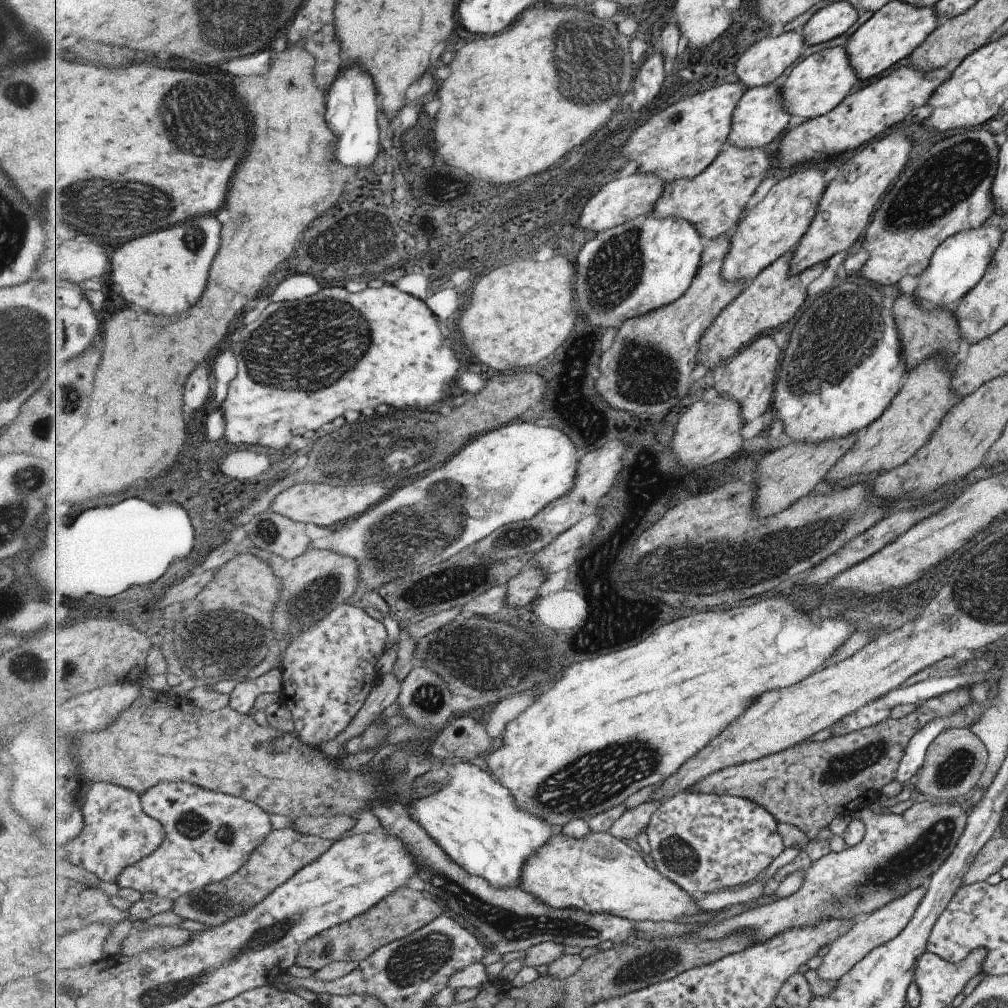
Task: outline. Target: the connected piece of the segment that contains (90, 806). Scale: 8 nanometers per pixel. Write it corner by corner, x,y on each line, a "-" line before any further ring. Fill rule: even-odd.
97,782
83,812
86,828
82,835
64,844
72,871
93,881
117,882
130,865
146,859
162,846
166,827
143,807
141,794
114,783

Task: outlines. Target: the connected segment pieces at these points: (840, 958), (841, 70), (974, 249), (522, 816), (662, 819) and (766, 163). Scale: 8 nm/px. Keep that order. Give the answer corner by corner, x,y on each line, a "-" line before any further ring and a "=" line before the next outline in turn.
922,886
910,890
908,894
892,900
890,904
882,906
880,910
874,910
872,914
869,914
865,918
859,919
853,926
842,936
838,936
832,944
830,944
830,950
825,956
822,956
822,961
816,973
822,980
828,980
828,982
838,981
843,979
854,967
854,964
865,959
870,952
874,951
874,948
878,948
882,944
886,944
890,940
893,940
904,931
904,928
908,925
908,922
914,916
918,904
922,902
926,890
=
848,45
816,52
798,64
786,80
782,88
786,102
785,110
788,110
792,116
800,116
808,120
826,115
826,112
833,111
842,100
846,99
856,78
858,74
850,64
=
1000,226
968,228
950,236
941,246
936,248
927,268
918,276
918,284
914,291
914,300
926,308
942,308
942,306
955,307
986,274
990,262
996,254
1003,238
=
445,762
440,770
430,770
421,777
413,778
418,788
430,788
436,784
442,784
442,788
411,805
414,807
412,819
472,876
486,878
496,888
522,890
522,876
528,860
538,856
536,852
548,846
560,829
520,808
510,788
470,762
=
685,791
663,804
654,814
647,830
653,848
651,856
657,869
700,900
712,892
756,883
761,879
762,872
773,869
775,861
787,848
785,838
779,834
779,824
770,810
750,799
=
728,144
721,155
700,176
668,183
664,194
653,210
661,219
676,217
695,224
706,240
718,239
736,230
748,213
746,206
769,176
774,160
763,149
743,149

